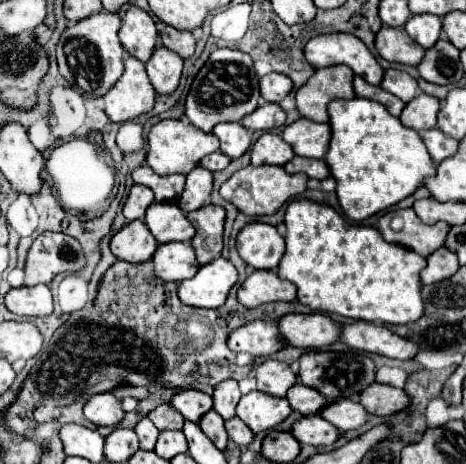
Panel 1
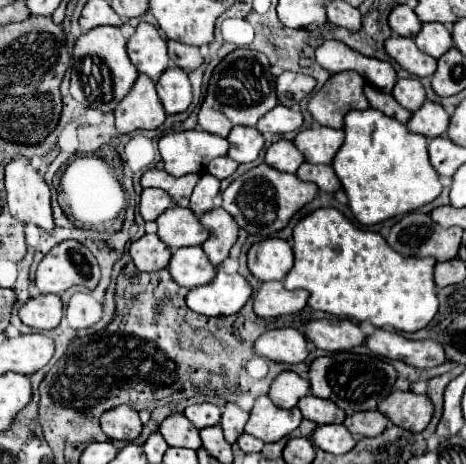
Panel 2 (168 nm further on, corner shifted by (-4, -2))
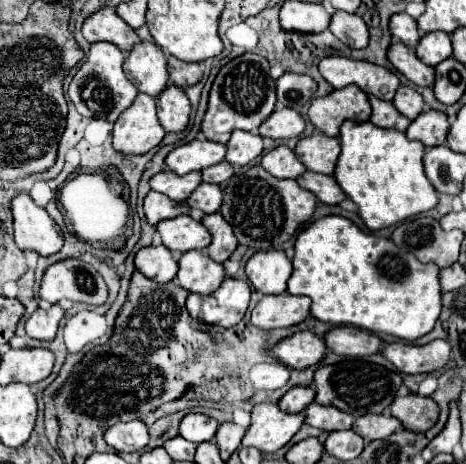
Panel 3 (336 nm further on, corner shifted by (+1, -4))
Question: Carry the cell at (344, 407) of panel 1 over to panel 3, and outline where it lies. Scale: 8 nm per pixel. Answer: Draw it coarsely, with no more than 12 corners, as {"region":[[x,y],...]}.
{"region":[[365,414],[353,432],[367,442],[389,438],[401,422],[389,414]]}

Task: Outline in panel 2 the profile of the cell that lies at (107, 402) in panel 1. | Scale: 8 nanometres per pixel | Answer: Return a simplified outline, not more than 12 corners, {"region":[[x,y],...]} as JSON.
{"region":[[116,406],[102,414],[110,440],[132,442],[142,430],[138,412]]}

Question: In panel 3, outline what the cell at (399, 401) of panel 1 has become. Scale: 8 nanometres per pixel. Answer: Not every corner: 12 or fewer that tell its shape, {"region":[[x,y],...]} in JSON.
{"region":[[397,396],[389,408],[411,432],[429,430],[439,418],[433,398]]}

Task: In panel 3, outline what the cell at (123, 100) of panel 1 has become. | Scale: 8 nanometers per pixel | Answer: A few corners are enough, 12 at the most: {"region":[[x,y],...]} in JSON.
{"region":[[139,94],[117,118],[113,148],[145,154],[165,136],[155,98]]}

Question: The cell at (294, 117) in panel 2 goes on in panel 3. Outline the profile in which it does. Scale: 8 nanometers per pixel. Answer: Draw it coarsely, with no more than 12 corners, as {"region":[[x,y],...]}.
{"region":[[293,108],[275,110],[259,128],[263,138],[287,140],[305,130]]}

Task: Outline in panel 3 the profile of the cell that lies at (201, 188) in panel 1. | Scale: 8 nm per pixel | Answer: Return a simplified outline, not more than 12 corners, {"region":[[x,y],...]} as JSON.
{"region":[[203,182],[187,200],[205,214],[219,212],[223,192]]}

